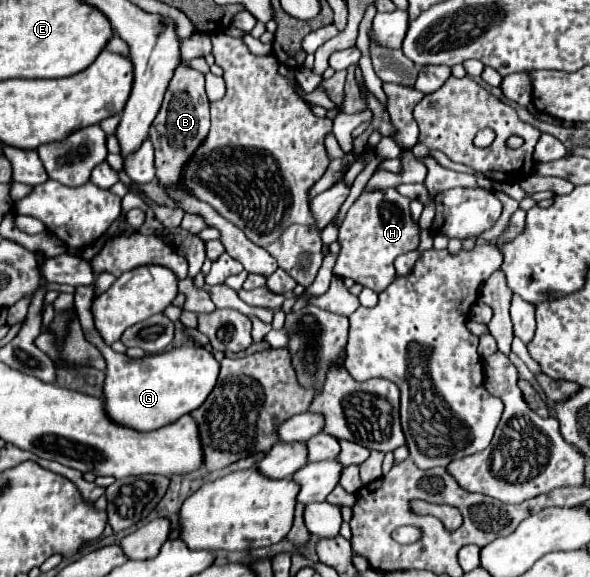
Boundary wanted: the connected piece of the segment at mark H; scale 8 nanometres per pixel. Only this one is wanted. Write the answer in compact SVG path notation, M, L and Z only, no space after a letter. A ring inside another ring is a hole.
M395 188L363 190L355 204L349 208L339 228L339 256L333 268L335 276L351 278L357 284L383 292L395 280L393 260L399 254L411 252L419 244L419 228L411 220L409 198L401 196Z

